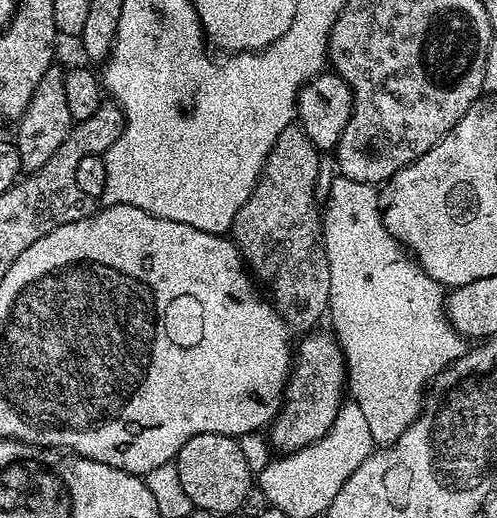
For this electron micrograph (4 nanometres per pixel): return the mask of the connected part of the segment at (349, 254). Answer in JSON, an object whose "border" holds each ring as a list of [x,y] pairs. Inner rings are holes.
{"border":[[[339,176],[333,177],[330,192],[322,202],[322,229],[324,232],[324,247],[326,248],[326,260],[330,264],[330,300],[328,301],[327,317],[332,318],[331,329],[334,337],[339,342],[344,354],[344,364],[347,367],[346,390],[351,401],[362,408],[362,413],[366,416],[370,427],[370,436],[377,447],[389,446],[391,442],[396,442],[406,428],[419,416],[426,397],[426,391],[433,378],[437,378],[440,373],[448,367],[454,360],[458,360],[466,353],[466,340],[453,330],[448,323],[446,313],[446,290],[440,283],[434,281],[429,274],[424,271],[423,266],[410,256],[409,251],[400,245],[400,241],[395,238],[386,228],[384,218],[380,214],[380,196],[377,187],[371,182],[359,182]]]}

